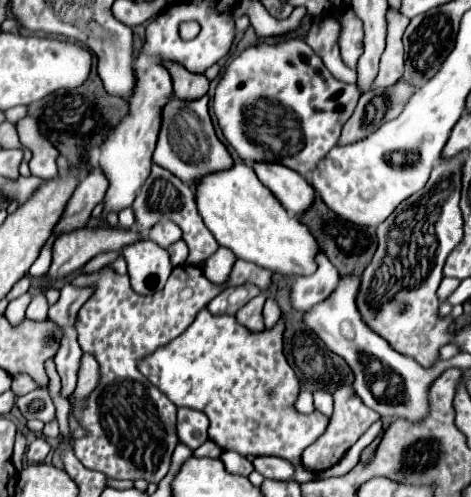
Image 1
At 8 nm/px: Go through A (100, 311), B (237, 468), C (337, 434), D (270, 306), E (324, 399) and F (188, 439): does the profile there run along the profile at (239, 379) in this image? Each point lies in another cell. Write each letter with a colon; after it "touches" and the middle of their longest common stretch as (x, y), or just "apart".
A: touches (153, 352)
B: touches (235, 452)
C: touches (307, 446)
D: touches (274, 325)
E: touches (321, 413)
F: touches (201, 412)

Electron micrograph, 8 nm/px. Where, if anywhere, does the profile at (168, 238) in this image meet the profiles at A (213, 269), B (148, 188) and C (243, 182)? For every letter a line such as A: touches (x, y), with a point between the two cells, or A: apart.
A: apart
B: touches (168, 220)
C: apart

